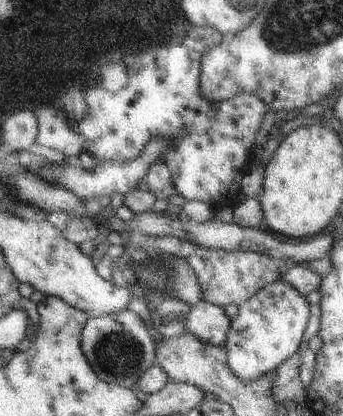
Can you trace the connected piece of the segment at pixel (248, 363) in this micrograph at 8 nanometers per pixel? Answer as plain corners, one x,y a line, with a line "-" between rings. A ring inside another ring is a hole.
282,278
271,282
268,286
262,288
258,294
254,294
250,300
246,300
242,306
239,306
236,318
230,320
228,338
226,338
225,344
228,368
242,382
258,380
268,372
276,371
278,366
298,352
302,340
304,340
302,337
306,331
306,326
308,326
309,319
310,303
302,292
298,292
294,286
290,286

